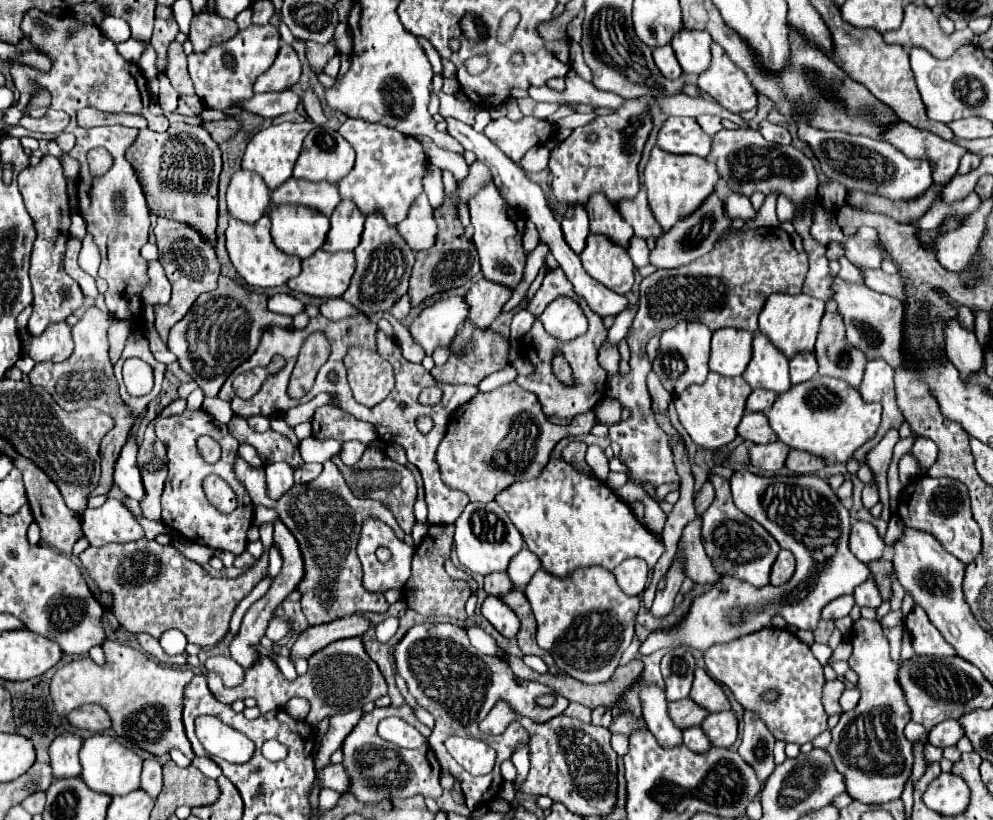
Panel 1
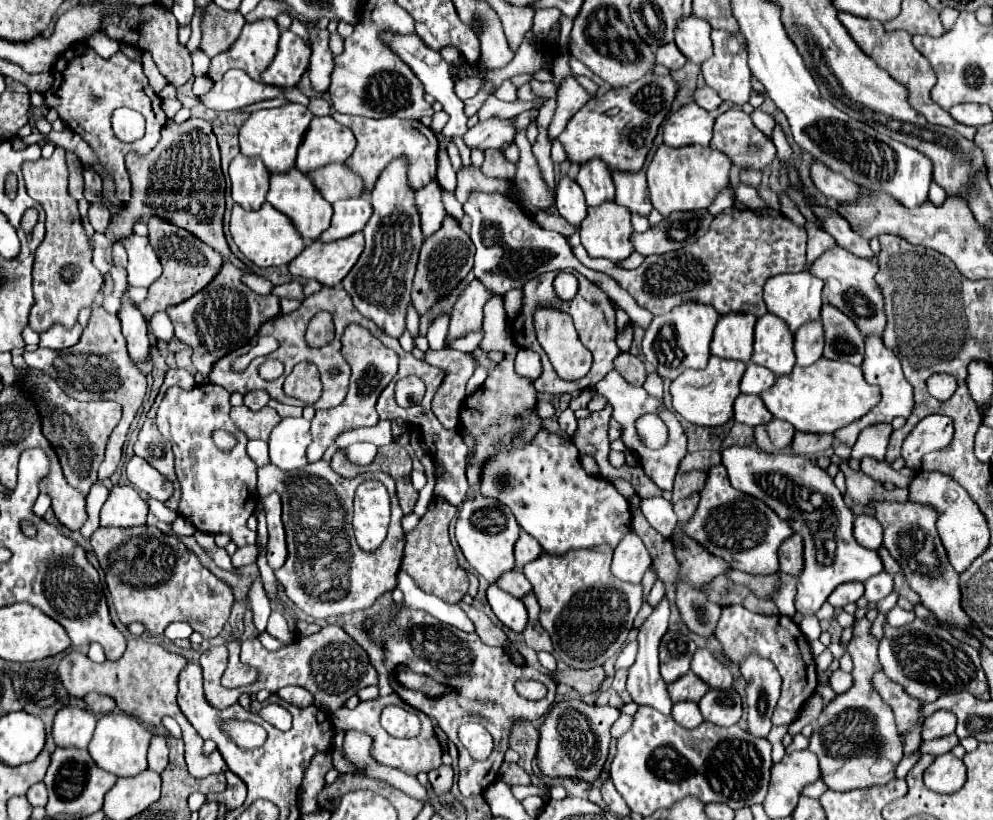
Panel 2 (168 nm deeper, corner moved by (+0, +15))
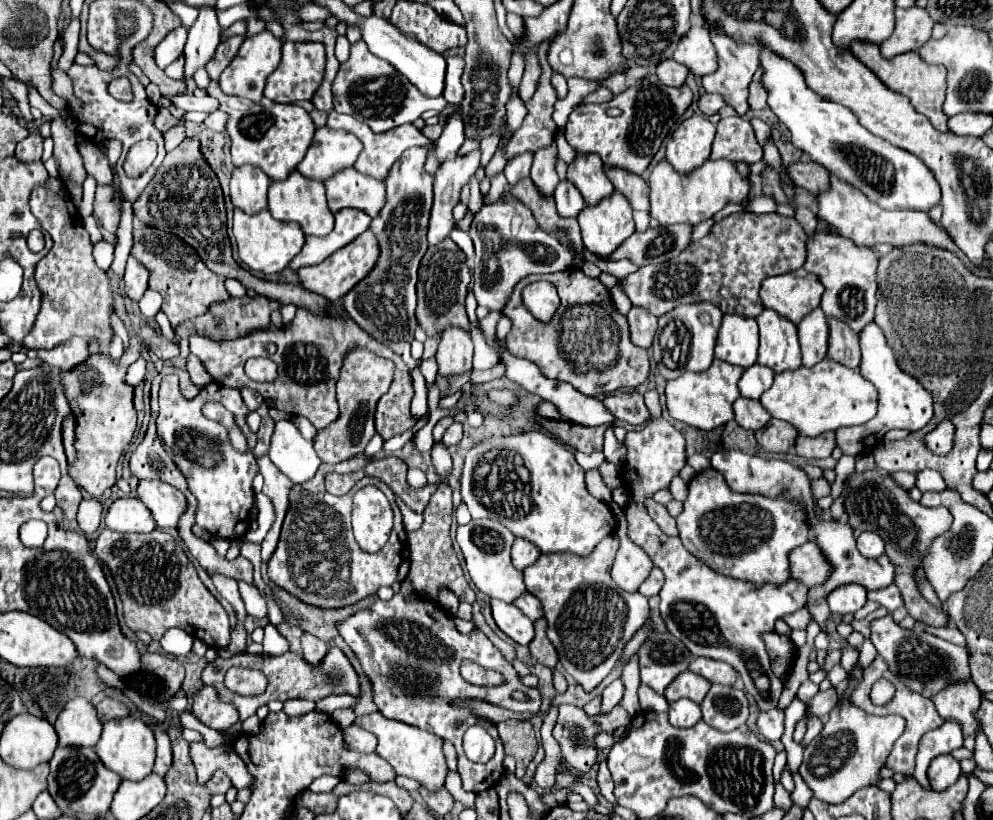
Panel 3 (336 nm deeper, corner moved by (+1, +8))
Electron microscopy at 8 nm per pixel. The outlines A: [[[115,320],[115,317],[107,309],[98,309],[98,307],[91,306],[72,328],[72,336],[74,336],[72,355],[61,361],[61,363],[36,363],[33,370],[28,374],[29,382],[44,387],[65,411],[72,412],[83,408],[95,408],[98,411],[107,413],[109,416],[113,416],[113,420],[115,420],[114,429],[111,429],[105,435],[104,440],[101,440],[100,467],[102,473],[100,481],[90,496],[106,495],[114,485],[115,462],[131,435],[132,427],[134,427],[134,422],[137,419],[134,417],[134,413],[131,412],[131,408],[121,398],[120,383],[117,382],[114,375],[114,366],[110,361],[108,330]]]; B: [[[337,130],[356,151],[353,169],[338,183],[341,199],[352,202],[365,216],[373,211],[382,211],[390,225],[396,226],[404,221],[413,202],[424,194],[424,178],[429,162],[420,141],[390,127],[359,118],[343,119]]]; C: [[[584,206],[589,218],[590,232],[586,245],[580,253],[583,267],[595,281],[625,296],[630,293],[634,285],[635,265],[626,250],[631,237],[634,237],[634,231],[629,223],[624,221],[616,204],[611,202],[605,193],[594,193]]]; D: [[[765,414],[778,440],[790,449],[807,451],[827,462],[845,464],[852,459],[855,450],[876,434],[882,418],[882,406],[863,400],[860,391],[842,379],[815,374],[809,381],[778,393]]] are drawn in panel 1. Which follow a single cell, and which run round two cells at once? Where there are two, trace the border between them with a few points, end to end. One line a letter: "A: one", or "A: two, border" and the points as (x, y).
A: one
B: one
C: two, border (590, 232), (602, 233), (618, 245), (626, 247)
D: one

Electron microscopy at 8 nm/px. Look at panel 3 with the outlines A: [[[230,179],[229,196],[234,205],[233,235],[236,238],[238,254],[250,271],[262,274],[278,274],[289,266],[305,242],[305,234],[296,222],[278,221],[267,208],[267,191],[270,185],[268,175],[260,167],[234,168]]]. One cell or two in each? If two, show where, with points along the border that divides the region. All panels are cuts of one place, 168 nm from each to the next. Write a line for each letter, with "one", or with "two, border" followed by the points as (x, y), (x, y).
A: two, border (235, 208), (240, 208), (250, 215), (266, 208)

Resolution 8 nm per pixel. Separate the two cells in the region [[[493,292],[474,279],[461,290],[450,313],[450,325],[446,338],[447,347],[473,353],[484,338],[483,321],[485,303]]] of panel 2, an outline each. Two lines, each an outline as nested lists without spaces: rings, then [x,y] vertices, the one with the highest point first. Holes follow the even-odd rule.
[[[474,279],[461,290],[450,313],[450,325],[446,343],[470,332],[483,330],[485,303],[492,299],[493,292]]]
[[[482,331],[470,332],[470,334],[466,334],[460,338],[454,338],[454,340],[447,343],[447,347],[461,352],[473,353],[473,351],[480,346],[479,344],[481,344],[482,338],[484,338]]]

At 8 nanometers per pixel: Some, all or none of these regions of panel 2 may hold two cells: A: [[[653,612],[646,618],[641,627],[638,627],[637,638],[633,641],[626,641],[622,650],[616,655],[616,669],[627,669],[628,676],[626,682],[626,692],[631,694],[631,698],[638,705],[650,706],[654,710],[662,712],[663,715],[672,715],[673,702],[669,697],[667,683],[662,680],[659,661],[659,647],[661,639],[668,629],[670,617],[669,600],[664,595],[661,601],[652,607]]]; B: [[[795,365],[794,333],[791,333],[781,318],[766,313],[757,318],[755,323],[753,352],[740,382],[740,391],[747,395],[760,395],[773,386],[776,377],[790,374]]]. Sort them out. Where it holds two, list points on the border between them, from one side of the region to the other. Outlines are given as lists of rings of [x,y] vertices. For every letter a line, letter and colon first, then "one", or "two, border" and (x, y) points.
A: two, border (636, 638), (637, 651), (635, 659), (628, 669)
B: two, border (750, 363), (763, 365), (776, 376)

